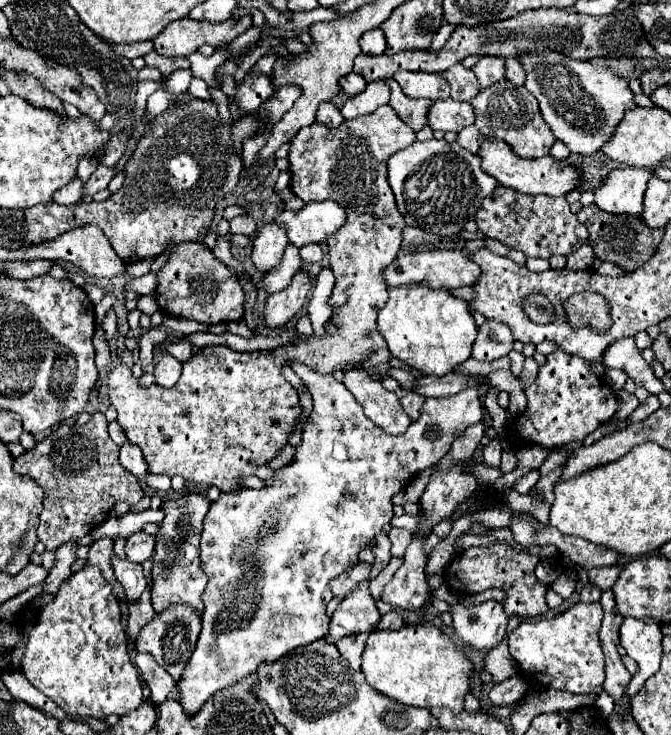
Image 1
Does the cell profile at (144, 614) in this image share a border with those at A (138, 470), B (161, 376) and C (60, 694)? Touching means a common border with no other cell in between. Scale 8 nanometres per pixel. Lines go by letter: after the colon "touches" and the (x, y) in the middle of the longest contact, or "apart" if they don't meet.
A: apart
B: apart
C: touches (125, 618)

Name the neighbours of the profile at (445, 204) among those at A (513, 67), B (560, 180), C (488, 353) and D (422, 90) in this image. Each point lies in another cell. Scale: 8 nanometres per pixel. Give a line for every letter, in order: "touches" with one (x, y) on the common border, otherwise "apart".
A: apart
B: touches (486, 171)
C: apart
D: apart

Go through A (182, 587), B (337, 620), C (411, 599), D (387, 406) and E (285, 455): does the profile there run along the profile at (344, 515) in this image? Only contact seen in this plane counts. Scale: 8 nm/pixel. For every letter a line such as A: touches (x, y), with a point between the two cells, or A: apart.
A: touches (200, 560)
B: touches (328, 627)
C: apart
D: touches (369, 418)
E: touches (289, 462)

